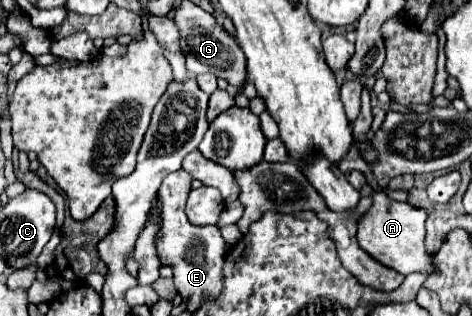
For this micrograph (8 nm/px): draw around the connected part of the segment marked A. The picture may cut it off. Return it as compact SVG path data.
M384 191L374 193L372 199L374 199L374 205L358 221L358 243L360 243L360 247L368 255L372 255L376 261L380 261L382 265L386 265L386 267L390 267L402 275L410 275L410 273L434 275L436 273L434 259L424 247L424 237L426 237L424 221L428 217L428 211L412 207L410 203L392 201L386 197Z

